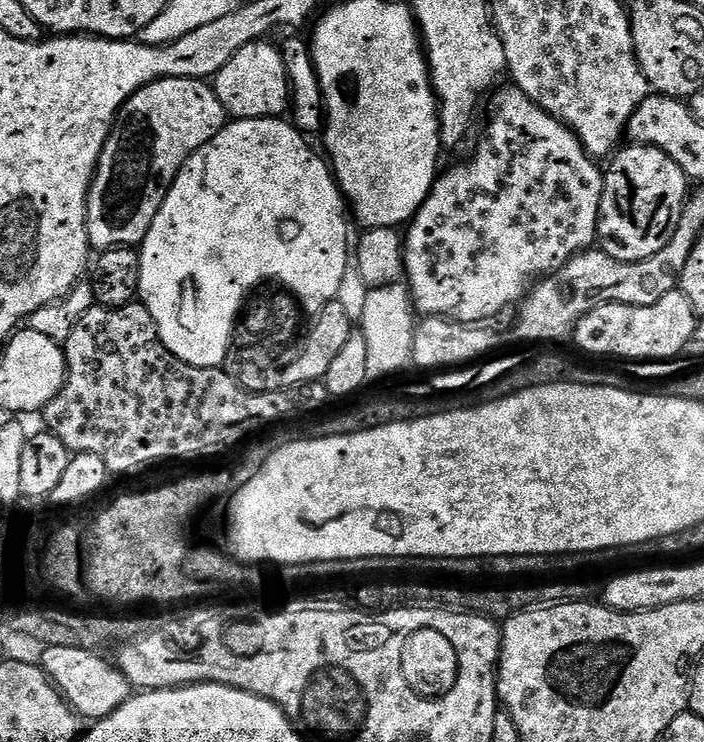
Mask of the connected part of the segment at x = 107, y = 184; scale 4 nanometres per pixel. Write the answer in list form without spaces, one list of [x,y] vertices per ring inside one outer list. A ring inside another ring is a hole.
[[[170,78],[169,80],[155,80],[153,84],[147,84],[145,88],[140,88],[131,98],[123,104],[120,112],[116,116],[116,125],[113,127],[108,141],[104,144],[104,149],[100,155],[100,161],[96,167],[96,177],[92,179],[92,188],[88,191],[88,242],[93,249],[100,252],[109,252],[111,248],[131,248],[143,244],[146,234],[150,230],[150,226],[154,222],[154,218],[158,214],[158,210],[162,206],[162,202],[166,198],[166,194],[171,190],[172,183],[178,178],[178,174],[182,170],[182,166],[191,156],[197,152],[202,146],[206,146],[206,142],[210,142],[210,138],[214,138],[221,130],[224,129],[226,123],[226,113],[222,102],[216,97],[216,89],[211,83],[203,80],[187,80],[186,78]]]

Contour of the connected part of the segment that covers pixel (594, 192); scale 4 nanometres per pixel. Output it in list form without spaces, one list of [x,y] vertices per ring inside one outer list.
[[[501,87],[495,93],[495,96],[497,95],[496,113],[493,114],[492,121],[485,126],[484,133],[481,134],[480,141],[477,142],[476,149],[472,152],[472,157],[465,164],[456,164],[449,172],[444,170],[437,175],[426,202],[422,202],[422,206],[417,210],[415,216],[408,221],[406,225],[408,233],[406,231],[403,233],[403,279],[406,281],[408,295],[411,297],[411,307],[421,317],[443,316],[444,319],[449,320],[451,315],[456,315],[460,316],[463,322],[469,319],[480,319],[480,316],[486,316],[488,313],[504,307],[508,301],[513,302],[516,296],[520,296],[522,287],[543,280],[551,272],[557,272],[559,268],[566,266],[580,253],[589,251],[597,243],[596,231],[600,221],[602,186],[604,185],[602,168],[596,165],[599,163],[589,156],[582,146],[582,142],[572,133],[570,128],[546,110],[542,110],[534,102],[530,102],[530,98],[526,98],[526,94],[522,94],[520,88],[507,87]]]

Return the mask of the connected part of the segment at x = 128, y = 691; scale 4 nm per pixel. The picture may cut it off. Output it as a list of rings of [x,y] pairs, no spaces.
[[[54,646],[47,648],[40,660],[53,686],[59,690],[68,705],[87,721],[95,722],[106,718],[118,706],[122,706],[133,695],[134,689],[111,659],[103,660],[99,651],[74,646]]]

